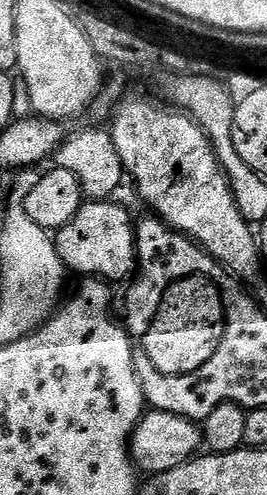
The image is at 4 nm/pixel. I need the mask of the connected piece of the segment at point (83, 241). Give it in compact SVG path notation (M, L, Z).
M115 200L84 201L77 216L69 220L54 235L55 247L64 267L78 276L94 276L108 283L116 284L122 278L130 279L137 270L135 256L136 219Z

